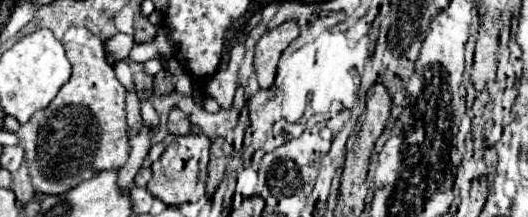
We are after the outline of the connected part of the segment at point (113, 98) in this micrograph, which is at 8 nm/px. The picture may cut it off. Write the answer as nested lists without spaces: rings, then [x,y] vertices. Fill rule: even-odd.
[[[70,28],[64,34],[62,44],[72,64],[72,76],[46,108],[44,126],[38,132],[38,154],[30,164],[30,178],[38,194],[64,194],[102,170],[118,170],[126,164],[130,152],[126,136],[126,86],[118,82],[114,66],[108,62],[104,42],[88,28]]]

